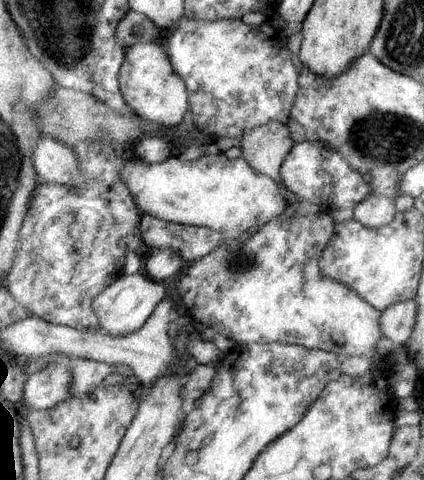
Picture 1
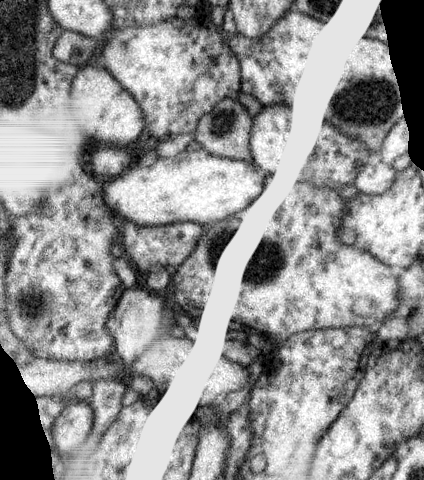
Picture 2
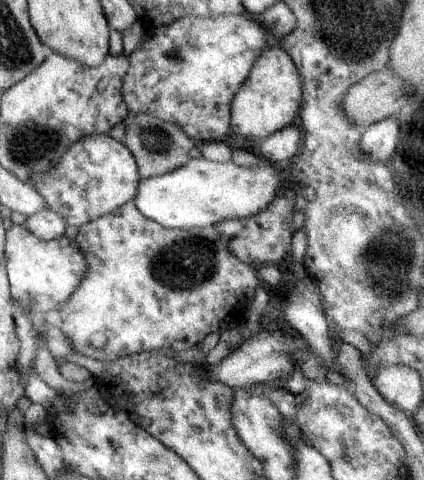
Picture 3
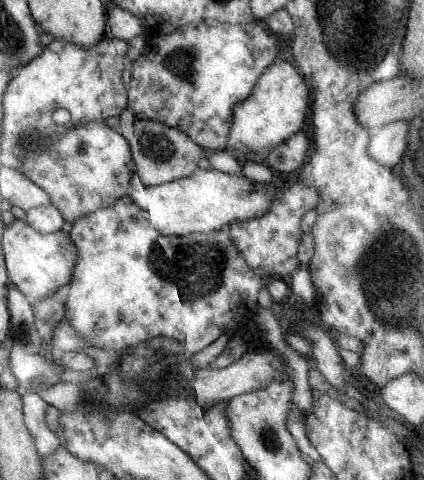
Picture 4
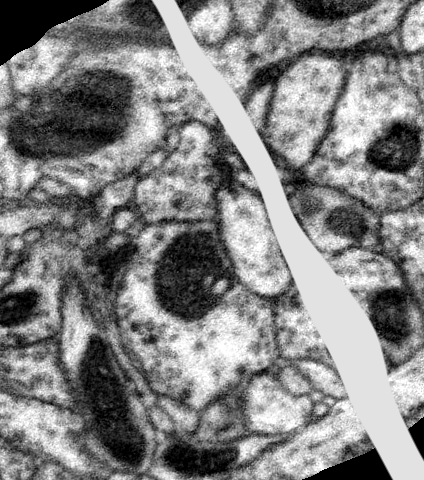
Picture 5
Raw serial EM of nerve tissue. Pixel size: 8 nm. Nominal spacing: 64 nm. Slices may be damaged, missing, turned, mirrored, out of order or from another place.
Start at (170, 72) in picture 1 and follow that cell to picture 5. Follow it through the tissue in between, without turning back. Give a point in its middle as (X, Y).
(308, 90)

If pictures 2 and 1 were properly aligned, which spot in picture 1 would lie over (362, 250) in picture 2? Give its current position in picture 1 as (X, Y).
(346, 281)

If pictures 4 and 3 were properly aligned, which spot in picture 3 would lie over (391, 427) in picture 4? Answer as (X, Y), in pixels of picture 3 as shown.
(388, 418)

